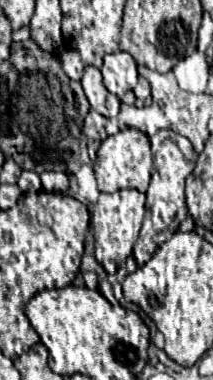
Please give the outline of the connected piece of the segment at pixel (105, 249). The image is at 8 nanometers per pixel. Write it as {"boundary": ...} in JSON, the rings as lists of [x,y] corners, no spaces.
{"boundary":[[[117,190],[115,194],[101,194],[91,214],[93,222],[94,255],[107,274],[115,274],[119,266],[132,255],[133,244],[137,242],[141,222],[145,214],[145,194],[137,190]]]}

